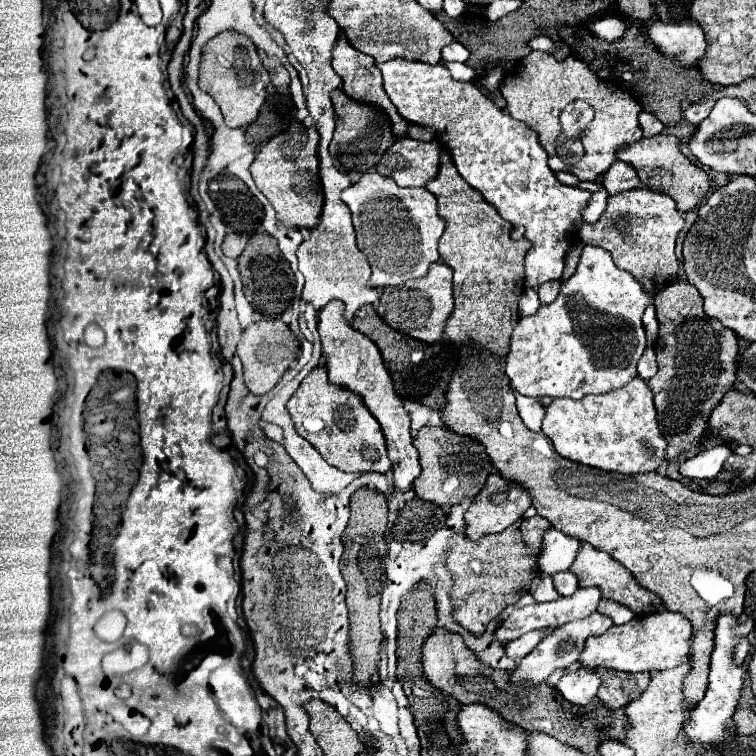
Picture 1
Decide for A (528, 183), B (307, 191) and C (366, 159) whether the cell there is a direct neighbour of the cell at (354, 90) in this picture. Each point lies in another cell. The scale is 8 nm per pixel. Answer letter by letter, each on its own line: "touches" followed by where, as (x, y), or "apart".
A: touches (388, 95)
B: apart
C: touches (373, 106)

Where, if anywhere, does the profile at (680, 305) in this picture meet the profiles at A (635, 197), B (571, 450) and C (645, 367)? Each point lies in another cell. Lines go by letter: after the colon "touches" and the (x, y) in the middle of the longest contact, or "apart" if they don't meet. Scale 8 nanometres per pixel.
A: touches (662, 289)
B: touches (657, 420)
C: touches (656, 363)

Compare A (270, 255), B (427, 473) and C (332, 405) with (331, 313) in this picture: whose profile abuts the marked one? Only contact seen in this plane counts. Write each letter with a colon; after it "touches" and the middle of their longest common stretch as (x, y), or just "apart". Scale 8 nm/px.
A: apart
B: touches (418, 460)
C: touches (366, 407)

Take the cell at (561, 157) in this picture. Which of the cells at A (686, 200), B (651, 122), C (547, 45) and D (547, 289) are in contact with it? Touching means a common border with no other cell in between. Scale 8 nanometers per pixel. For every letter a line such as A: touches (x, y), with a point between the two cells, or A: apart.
A: touches (625, 145)
B: touches (640, 124)
C: touches (542, 51)
D: apart

